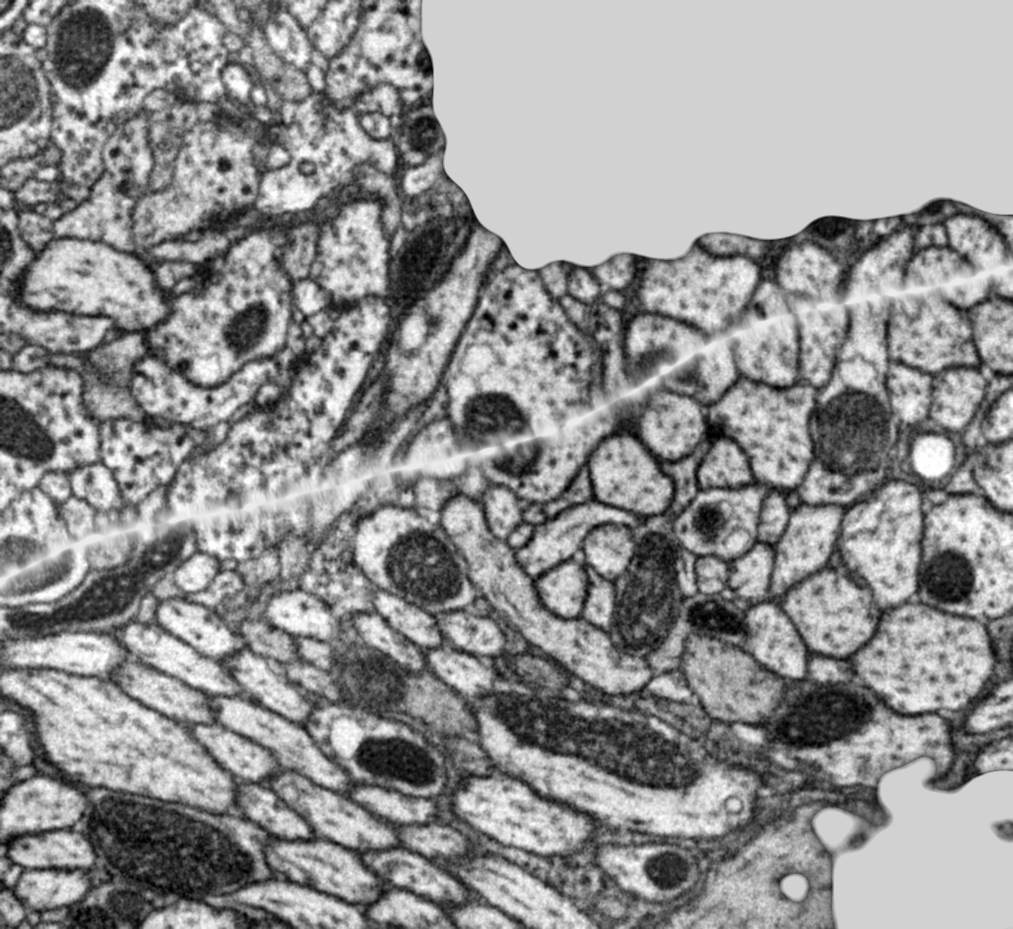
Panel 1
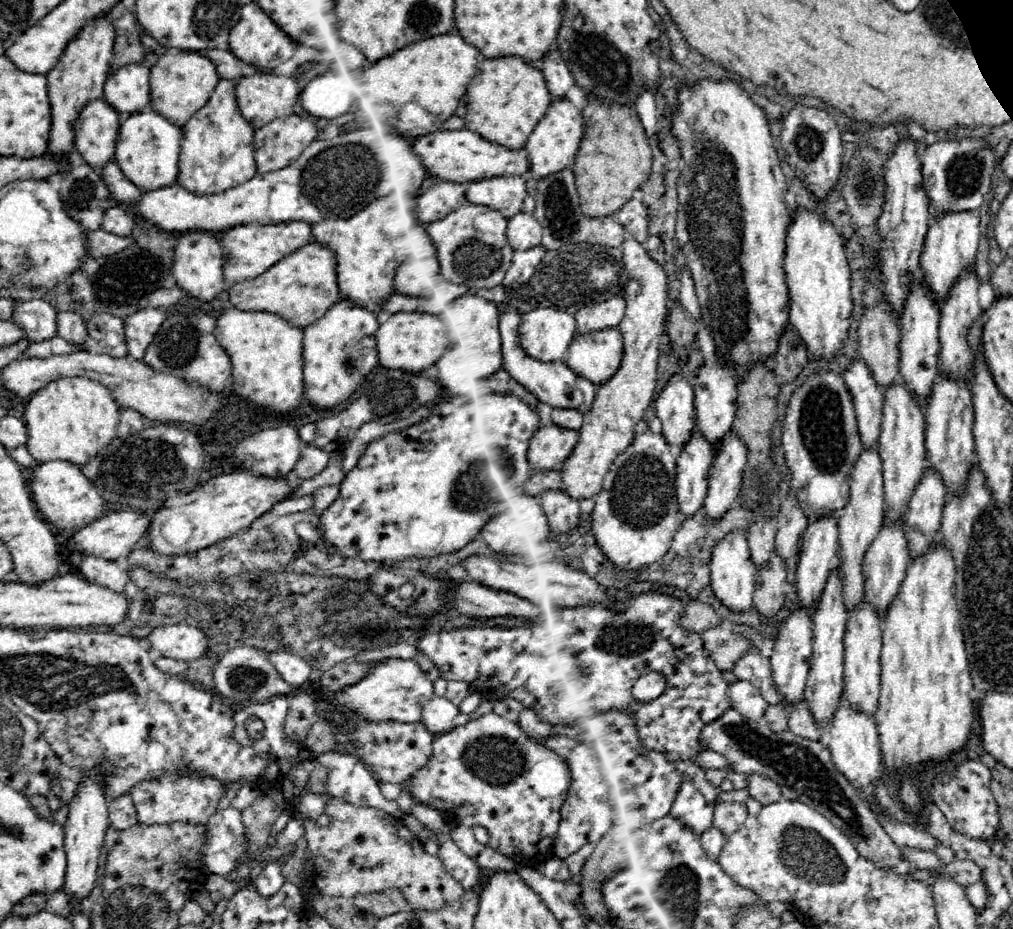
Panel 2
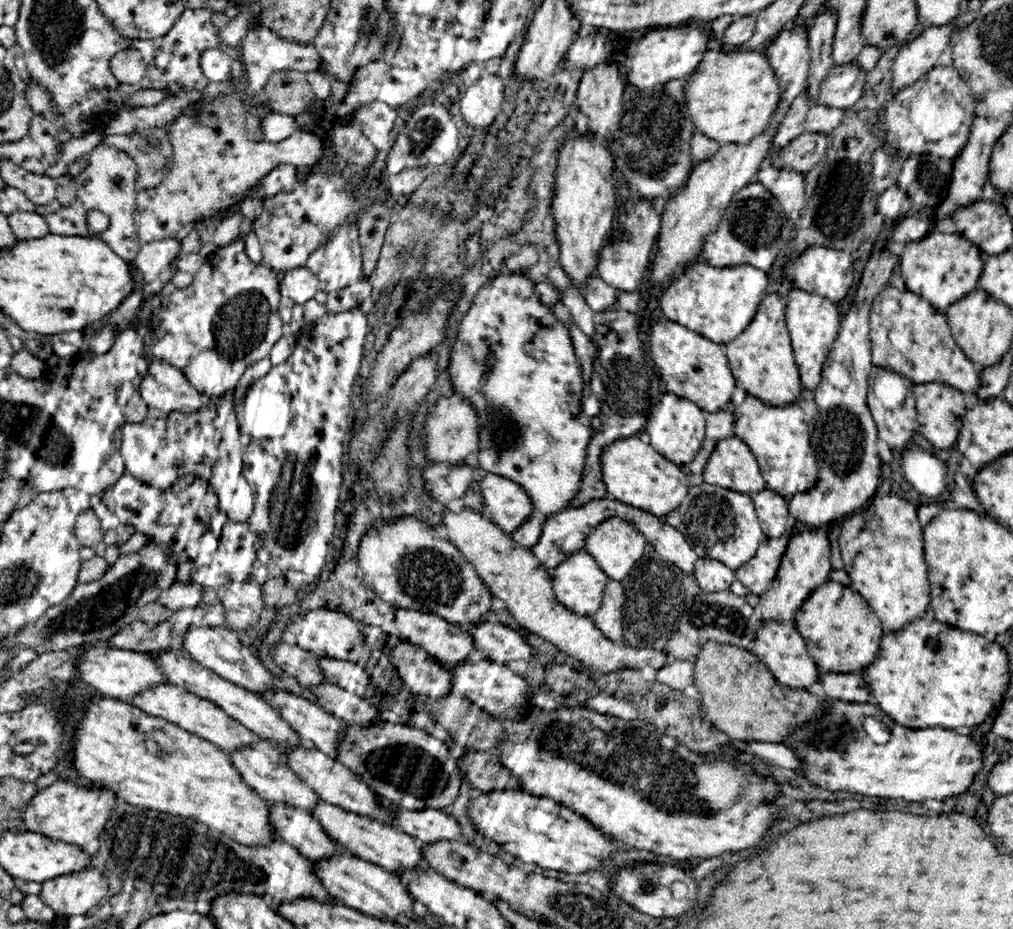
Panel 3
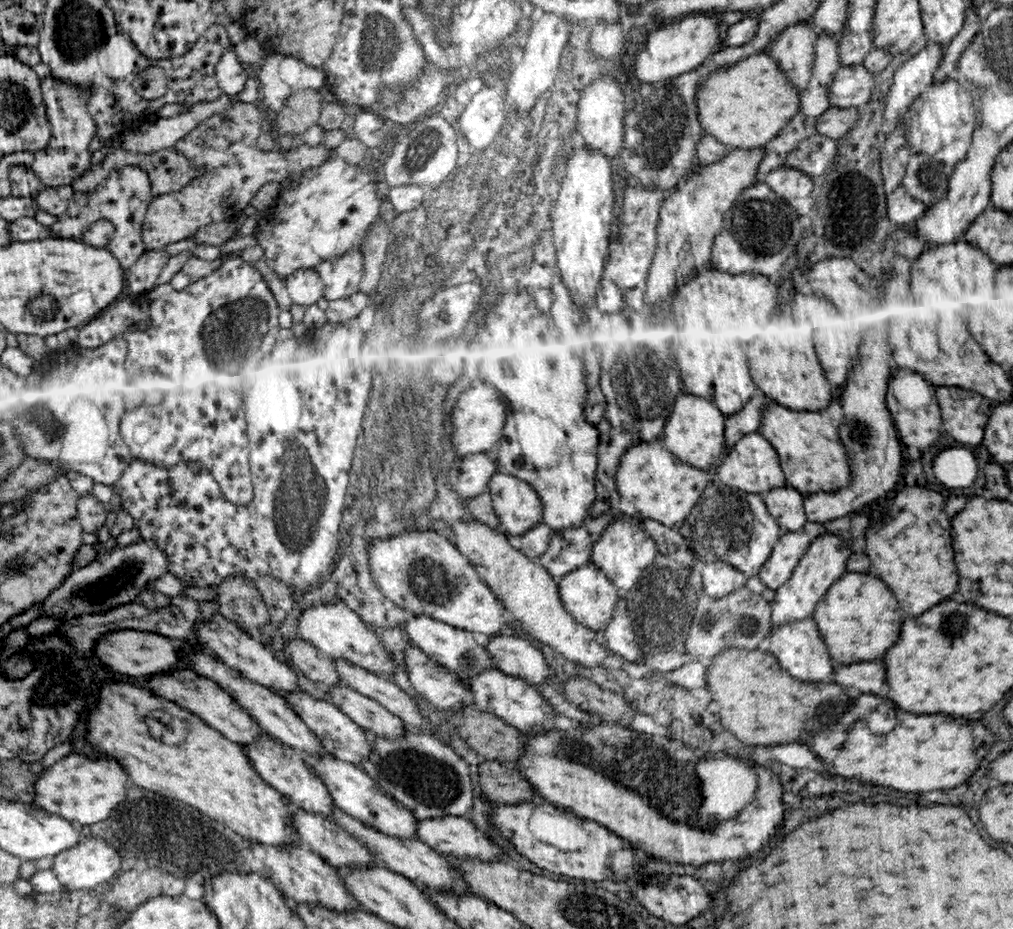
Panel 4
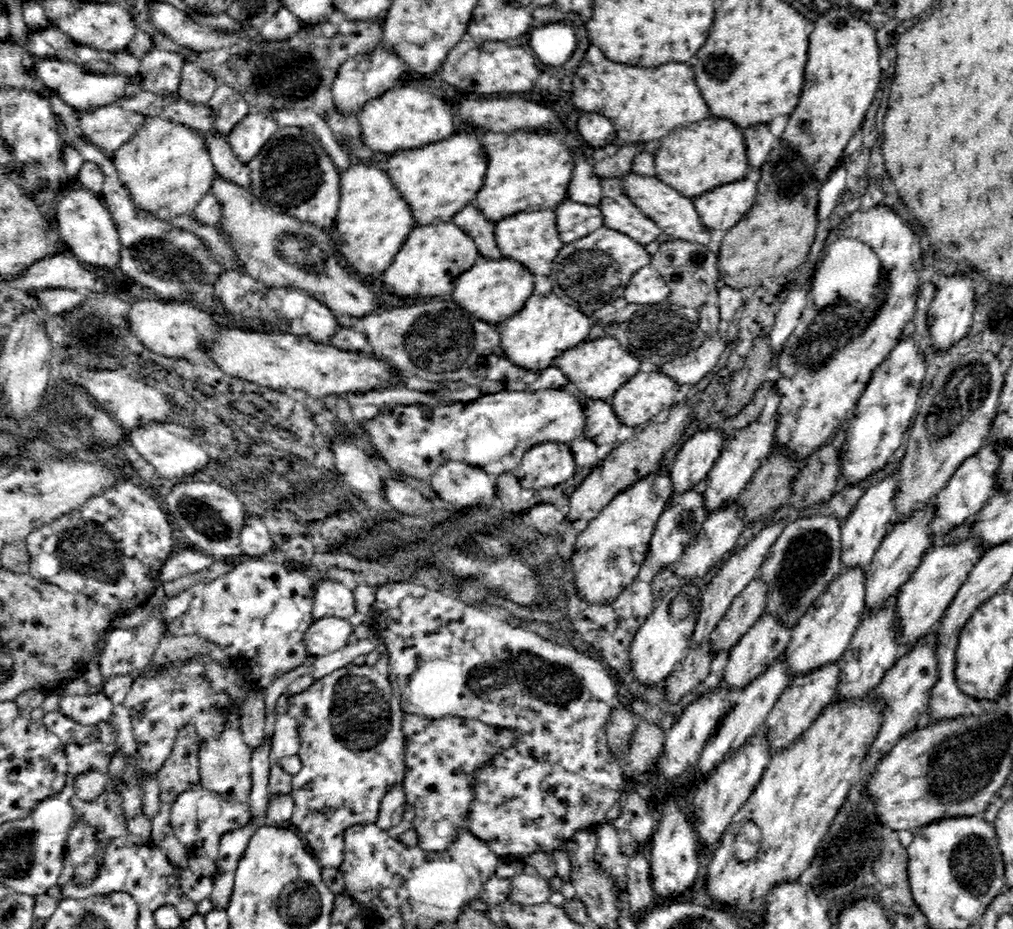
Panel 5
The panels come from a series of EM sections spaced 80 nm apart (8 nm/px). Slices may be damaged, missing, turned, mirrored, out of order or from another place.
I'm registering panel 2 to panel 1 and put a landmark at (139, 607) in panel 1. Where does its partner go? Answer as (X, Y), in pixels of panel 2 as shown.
(796, 735)

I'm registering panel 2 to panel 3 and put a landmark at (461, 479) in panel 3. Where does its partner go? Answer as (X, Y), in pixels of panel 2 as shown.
(542, 490)

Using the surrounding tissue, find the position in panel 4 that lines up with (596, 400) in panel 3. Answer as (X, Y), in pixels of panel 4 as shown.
(610, 398)

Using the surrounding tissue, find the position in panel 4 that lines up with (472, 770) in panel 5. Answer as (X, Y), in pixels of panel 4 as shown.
(200, 454)

